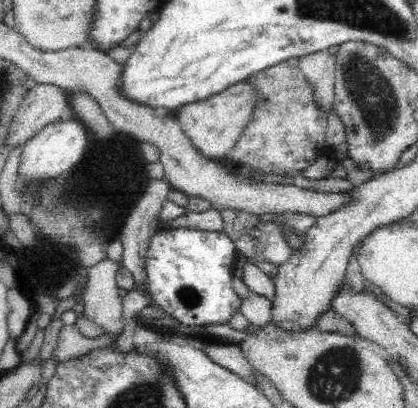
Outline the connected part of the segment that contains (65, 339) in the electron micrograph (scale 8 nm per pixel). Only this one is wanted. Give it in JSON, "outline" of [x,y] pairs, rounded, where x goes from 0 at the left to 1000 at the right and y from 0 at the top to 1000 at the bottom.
{"outline":[[[153,797],[141,816],[141,836],[127,858],[124,877],[139,892],[187,880],[194,870],[208,870],[218,855],[263,850],[275,846],[280,821],[246,819],[230,828],[199,824],[179,797]]]}

